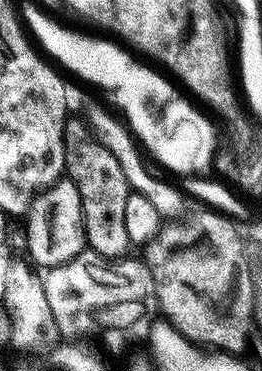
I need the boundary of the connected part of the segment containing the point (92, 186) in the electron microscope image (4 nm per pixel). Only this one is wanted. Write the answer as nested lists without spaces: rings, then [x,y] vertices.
[[[96,142],[89,149],[90,155],[68,153],[65,157],[65,175],[77,185],[81,193],[83,224],[87,234],[87,247],[104,255],[107,259],[122,259],[132,246],[129,233],[125,229],[125,201],[129,194],[127,178],[113,153],[103,143]]]

